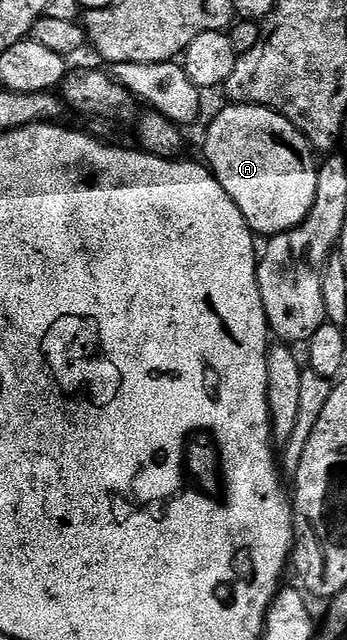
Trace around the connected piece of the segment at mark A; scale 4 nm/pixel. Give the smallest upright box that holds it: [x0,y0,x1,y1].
[204,105,317,237]

